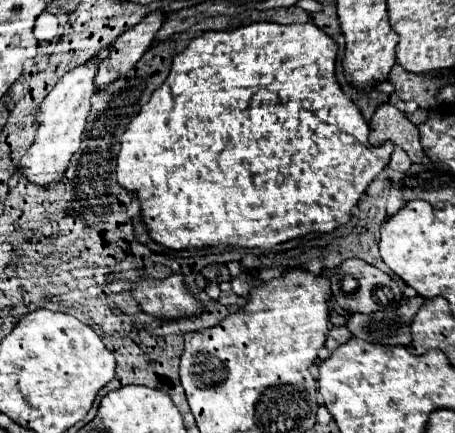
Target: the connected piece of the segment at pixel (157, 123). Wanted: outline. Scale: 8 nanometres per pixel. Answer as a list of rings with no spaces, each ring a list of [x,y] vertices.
[[[256,22],[256,24],[248,24],[248,26],[242,26],[242,28],[230,30],[230,32],[204,32],[200,38],[192,40],[190,46],[188,46],[182,54],[178,54],[178,56],[174,58],[172,70],[170,70],[170,74],[168,74],[164,86],[160,86],[160,90],[156,90],[156,94],[152,94],[150,102],[142,106],[140,114],[138,114],[136,118],[132,118],[132,122],[130,122],[128,128],[126,128],[126,132],[122,134],[122,138],[120,138],[120,146],[122,146],[122,148],[120,148],[120,154],[118,154],[118,184],[120,184],[122,188],[126,188],[128,192],[134,192],[136,198],[140,200],[142,220],[144,220],[144,224],[146,224],[146,228],[148,228],[148,234],[150,234],[150,238],[152,238],[154,242],[158,242],[158,244],[162,244],[162,246],[166,246],[166,248],[170,248],[170,250],[190,250],[190,248],[208,248],[208,246],[226,246],[226,248],[228,248],[228,246],[230,246],[230,248],[232,248],[232,246],[240,246],[240,248],[274,248],[274,246],[278,246],[278,244],[282,244],[282,242],[288,242],[288,240],[294,240],[294,238],[304,238],[304,236],[308,236],[310,232],[320,232],[320,234],[334,232],[338,226],[344,226],[344,224],[350,222],[350,218],[352,218],[352,208],[358,204],[360,196],[366,192],[366,188],[368,188],[368,184],[372,182],[372,178],[374,178],[376,174],[380,174],[380,172],[388,166],[390,154],[392,154],[394,146],[392,146],[392,142],[386,142],[386,144],[382,144],[382,146],[376,148],[376,146],[372,146],[372,144],[368,142],[368,134],[370,134],[368,122],[362,118],[362,114],[360,114],[360,110],[356,108],[356,104],[350,102],[350,100],[344,96],[344,92],[340,90],[340,84],[338,84],[338,80],[336,80],[336,72],[334,72],[334,68],[336,68],[336,54],[338,54],[336,42],[334,42],[330,36],[326,36],[326,34],[324,34],[318,26],[314,26],[314,24],[288,24],[288,26],[284,26],[284,24],[274,24],[274,22]]]

